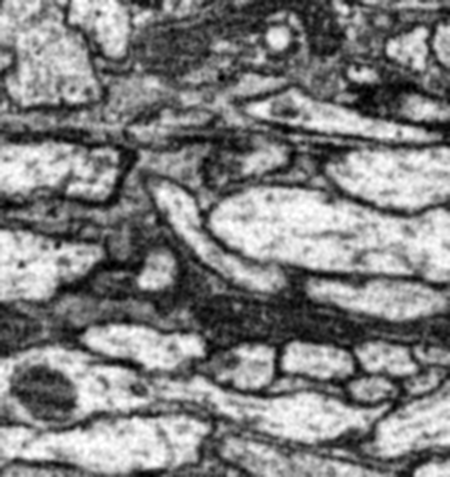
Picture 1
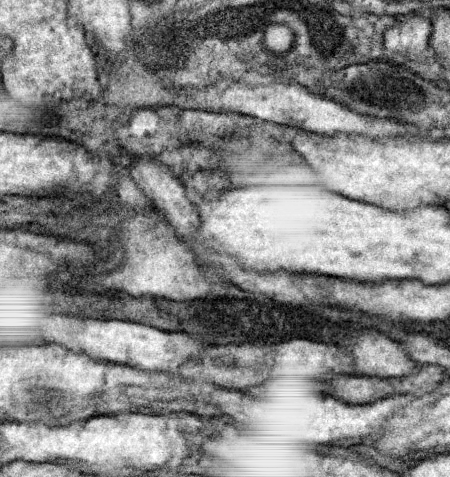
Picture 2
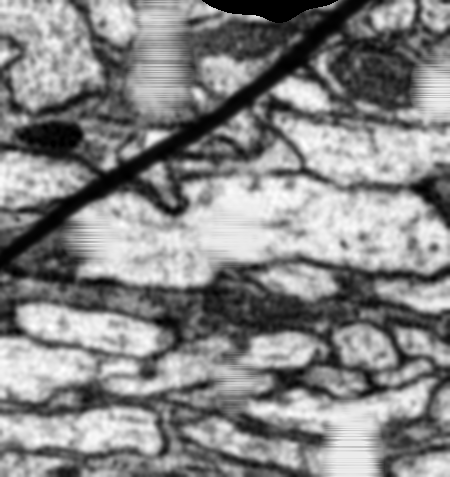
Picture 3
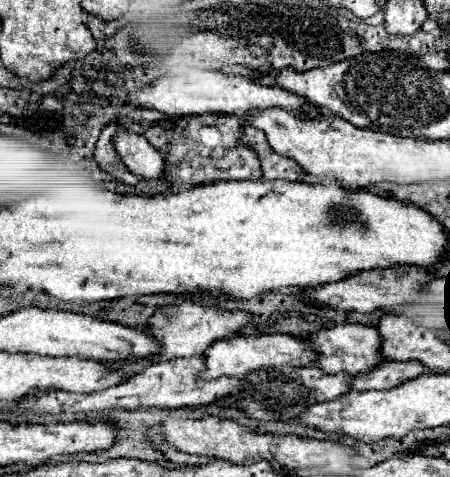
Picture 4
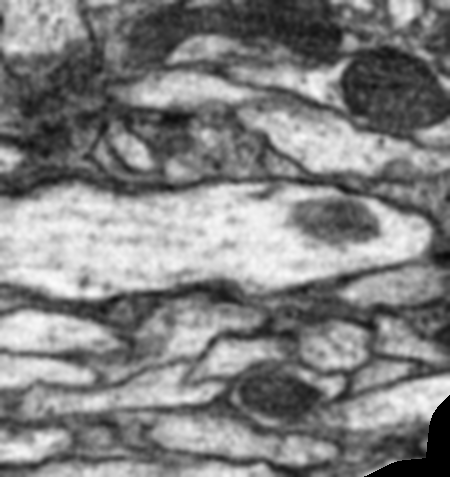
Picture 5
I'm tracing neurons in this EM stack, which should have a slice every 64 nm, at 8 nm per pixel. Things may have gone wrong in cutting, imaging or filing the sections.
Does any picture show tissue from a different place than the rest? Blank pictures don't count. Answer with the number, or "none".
none

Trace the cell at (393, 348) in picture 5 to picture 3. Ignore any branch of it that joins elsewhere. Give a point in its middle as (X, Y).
(412, 341)

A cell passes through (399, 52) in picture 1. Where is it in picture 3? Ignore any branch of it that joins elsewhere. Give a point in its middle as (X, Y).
(397, 15)

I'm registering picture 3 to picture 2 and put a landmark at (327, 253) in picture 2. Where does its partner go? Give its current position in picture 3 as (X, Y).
(319, 243)

